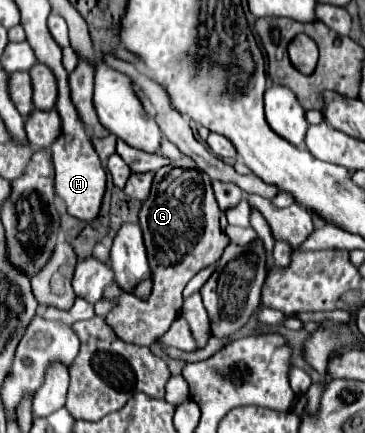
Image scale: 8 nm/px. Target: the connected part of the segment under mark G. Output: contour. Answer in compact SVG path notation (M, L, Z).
M182 156L156 172L152 192L140 210L140 228L150 254L150 268L154 270L154 290L148 300L138 300L132 294L126 296L116 284L104 294L104 298L118 298L118 306L106 314L106 322L122 340L152 346L170 328L180 314L184 286L196 272L214 264L230 242L228 236L222 240L218 220L220 208L212 192L210 176L198 170L192 158Z

